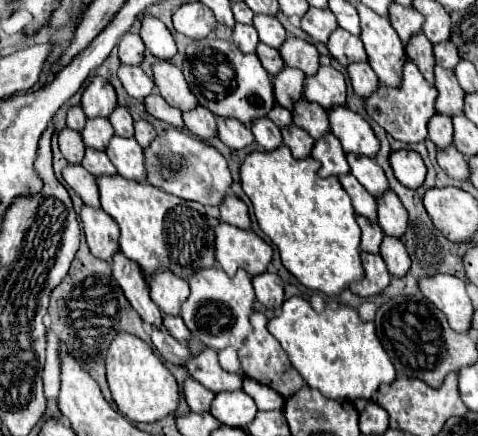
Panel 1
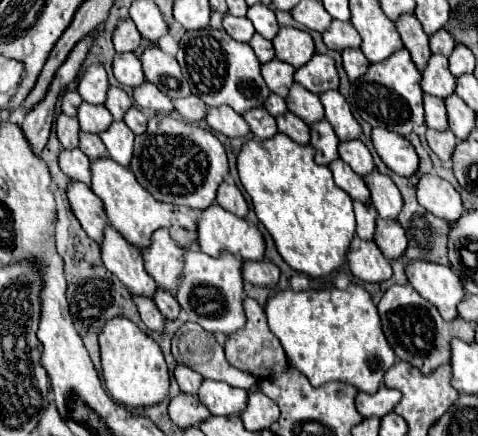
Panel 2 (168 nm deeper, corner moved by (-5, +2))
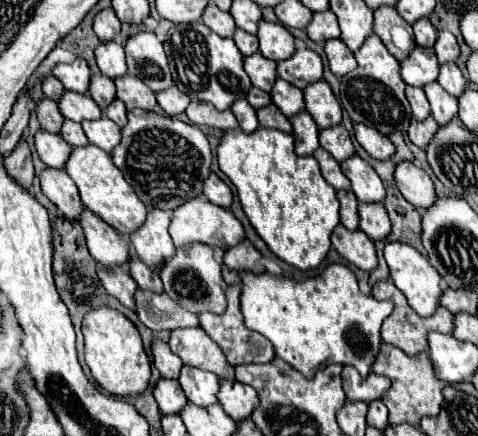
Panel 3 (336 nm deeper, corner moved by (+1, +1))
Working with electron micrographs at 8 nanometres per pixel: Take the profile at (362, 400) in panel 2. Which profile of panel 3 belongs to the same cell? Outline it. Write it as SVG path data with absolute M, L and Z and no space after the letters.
M343 367L343 391L347 395L347 401L363 401L371 403L375 399L381 399L391 387L391 381L387 377L369 373L367 379L363 379L353 367Z

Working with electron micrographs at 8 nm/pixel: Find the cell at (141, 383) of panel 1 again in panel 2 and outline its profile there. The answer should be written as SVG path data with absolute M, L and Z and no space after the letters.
M127 318L109 320L99 332L99 352L103 366L103 380L109 394L125 406L153 406L169 394L169 370L161 348L137 324Z

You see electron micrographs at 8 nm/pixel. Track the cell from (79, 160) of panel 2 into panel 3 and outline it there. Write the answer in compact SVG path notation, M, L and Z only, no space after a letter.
M43 129L35 135L35 147L39 159L53 169L65 169L65 163L71 157L71 145L65 143L61 135L53 135Z

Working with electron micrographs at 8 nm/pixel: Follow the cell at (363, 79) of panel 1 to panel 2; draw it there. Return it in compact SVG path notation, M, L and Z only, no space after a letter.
M343 50L341 58L343 58L343 68L351 82L363 76L363 72L367 72L369 68L369 60L363 56L361 50Z

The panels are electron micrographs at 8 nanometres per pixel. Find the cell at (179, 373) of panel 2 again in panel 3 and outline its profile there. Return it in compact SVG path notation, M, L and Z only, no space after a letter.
M155 341L153 343L153 363L159 369L161 377L165 377L165 379L179 379L183 363L181 363L181 359L177 355L171 353L167 343L163 343L163 341Z

